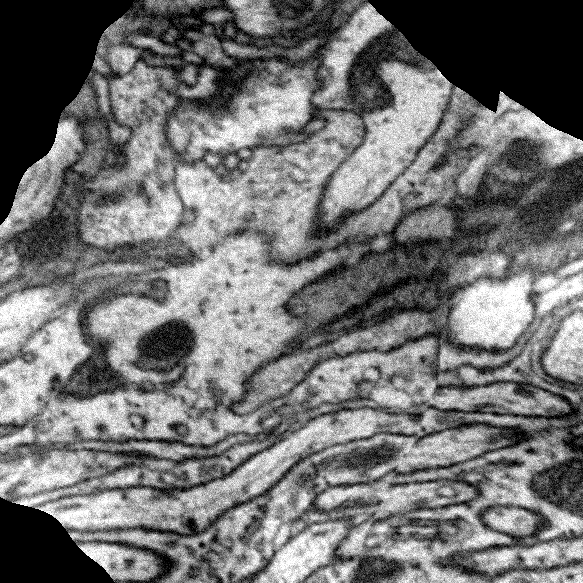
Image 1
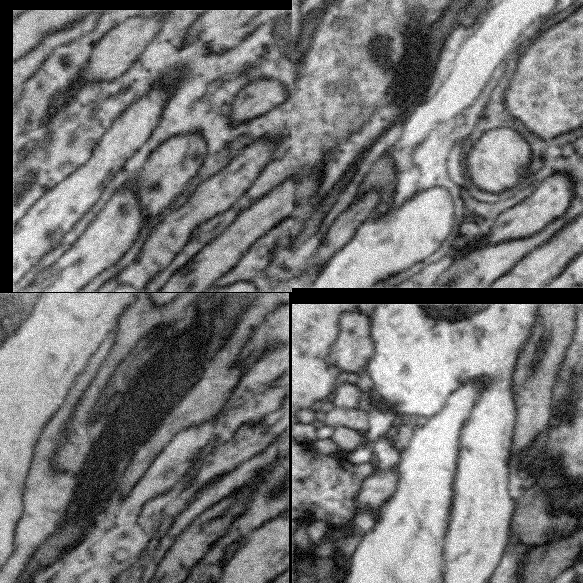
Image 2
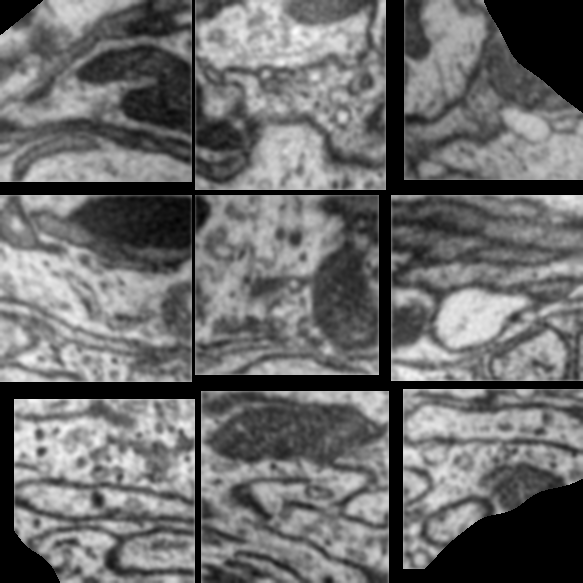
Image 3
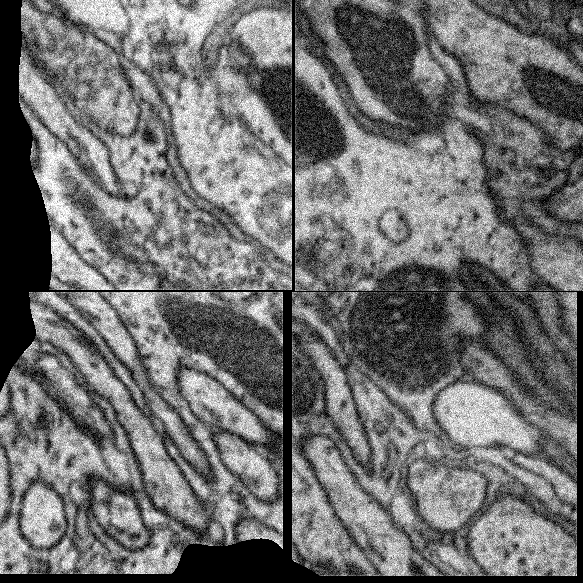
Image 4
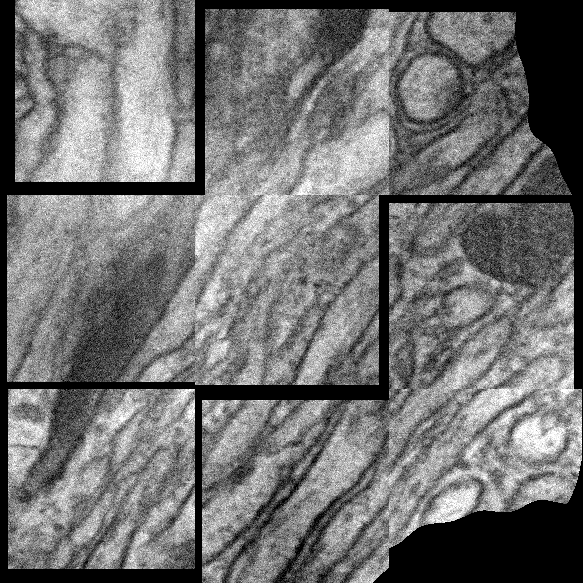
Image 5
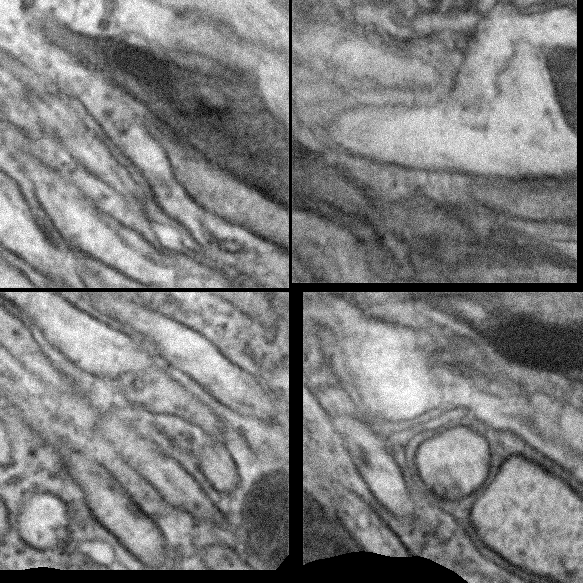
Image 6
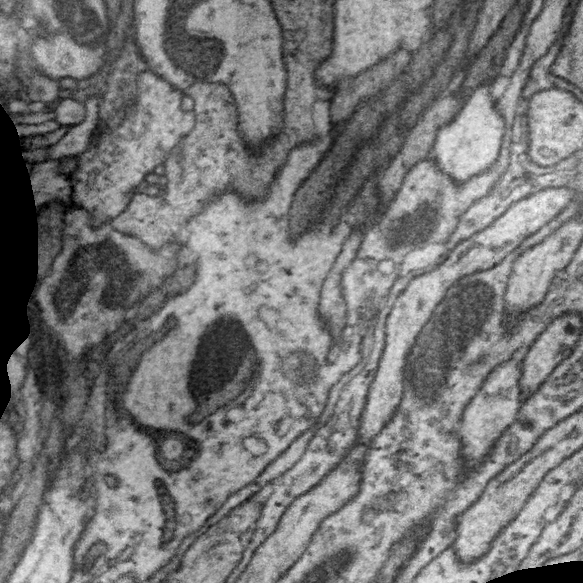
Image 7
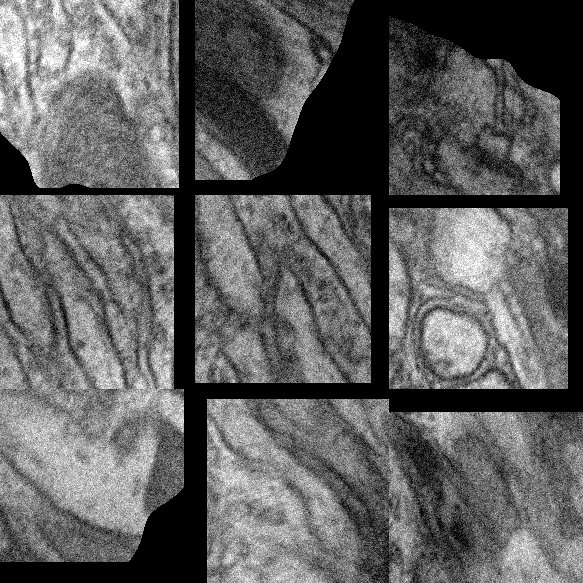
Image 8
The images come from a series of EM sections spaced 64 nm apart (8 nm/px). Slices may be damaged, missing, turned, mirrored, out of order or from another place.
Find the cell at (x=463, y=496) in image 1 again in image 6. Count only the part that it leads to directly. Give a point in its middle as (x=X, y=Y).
(x=157, y=392)

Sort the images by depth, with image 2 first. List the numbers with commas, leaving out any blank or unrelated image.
2, 5, 6, 8, 1, 7, 3, 4

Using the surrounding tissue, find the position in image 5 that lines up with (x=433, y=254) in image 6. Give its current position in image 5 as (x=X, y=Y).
(x=251, y=100)

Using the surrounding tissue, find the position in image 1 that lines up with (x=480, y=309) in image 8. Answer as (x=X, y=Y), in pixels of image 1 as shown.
(x=545, y=320)

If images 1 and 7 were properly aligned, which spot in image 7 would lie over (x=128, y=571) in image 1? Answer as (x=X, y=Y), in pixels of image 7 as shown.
(x=344, y=564)

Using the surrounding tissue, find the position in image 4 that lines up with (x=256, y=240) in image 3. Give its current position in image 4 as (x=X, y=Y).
(x=364, y=207)

